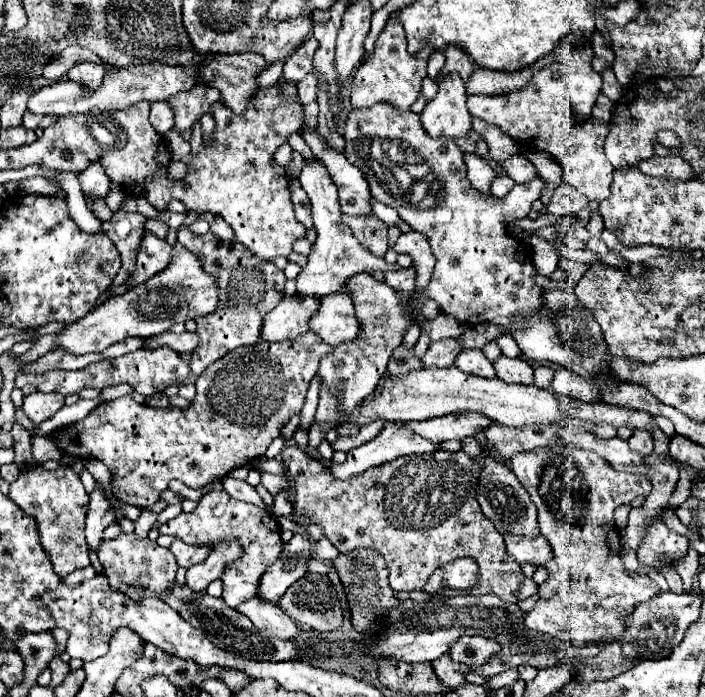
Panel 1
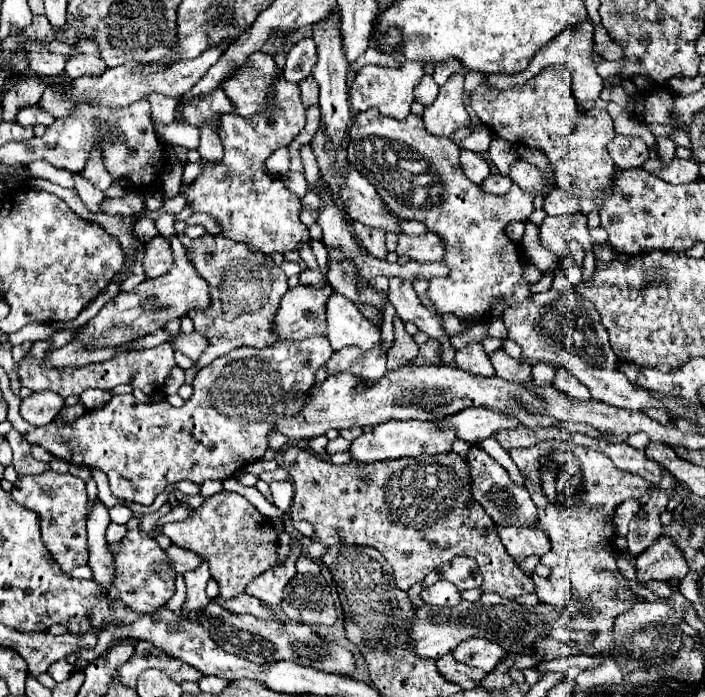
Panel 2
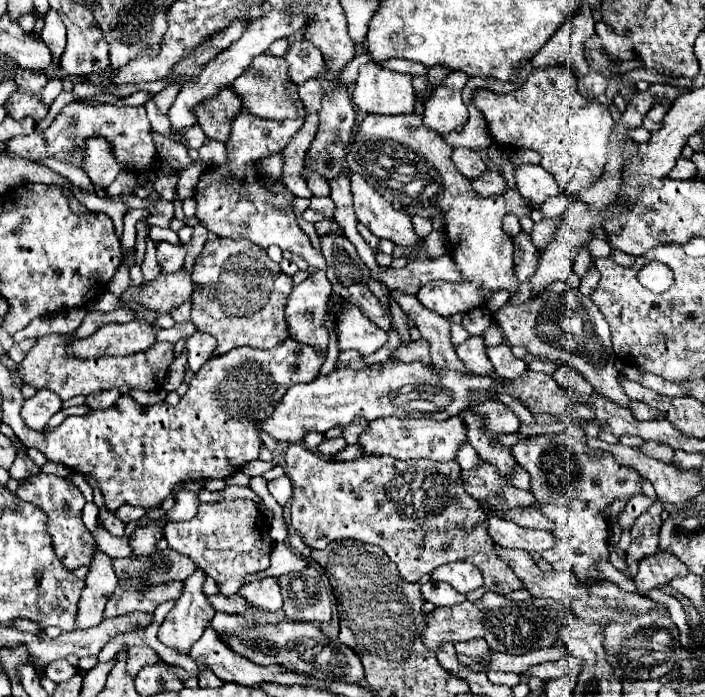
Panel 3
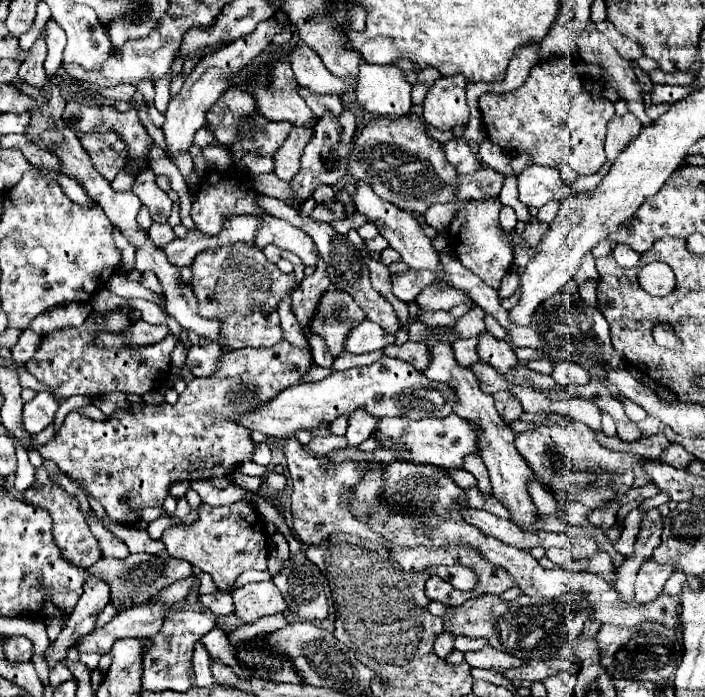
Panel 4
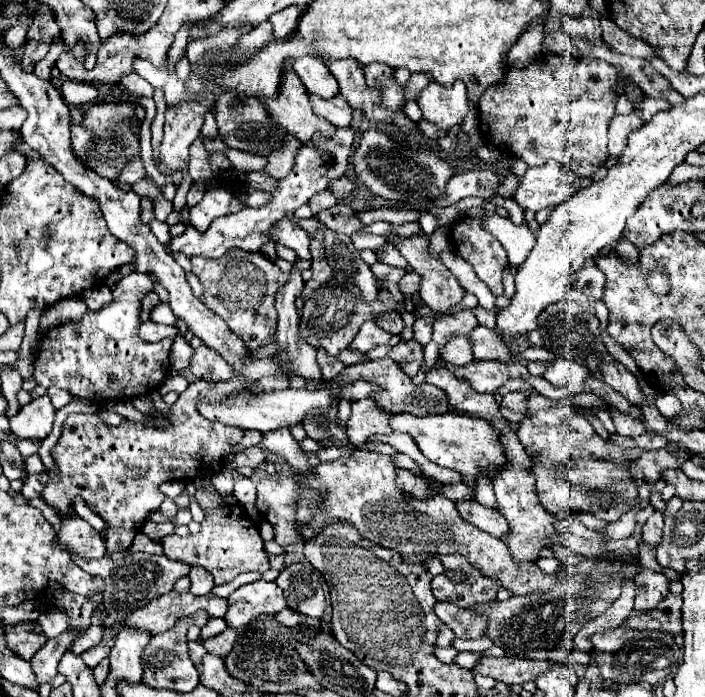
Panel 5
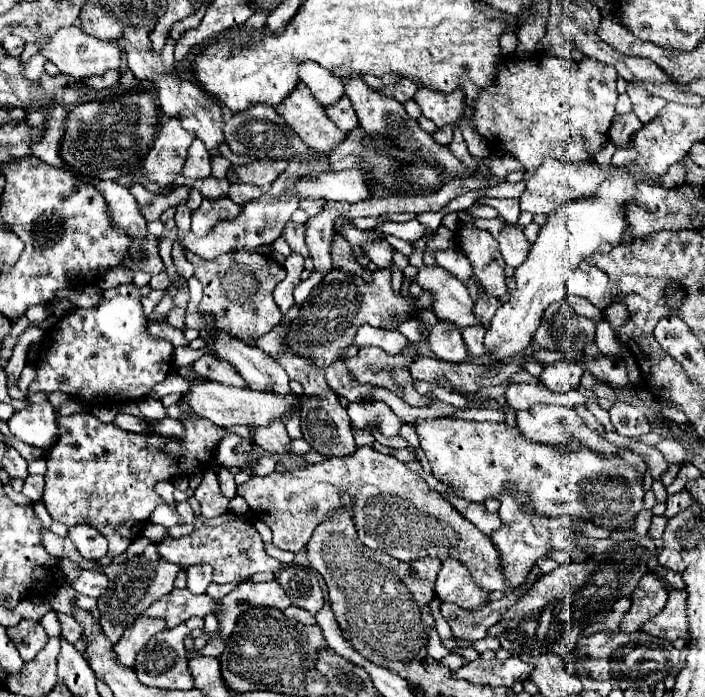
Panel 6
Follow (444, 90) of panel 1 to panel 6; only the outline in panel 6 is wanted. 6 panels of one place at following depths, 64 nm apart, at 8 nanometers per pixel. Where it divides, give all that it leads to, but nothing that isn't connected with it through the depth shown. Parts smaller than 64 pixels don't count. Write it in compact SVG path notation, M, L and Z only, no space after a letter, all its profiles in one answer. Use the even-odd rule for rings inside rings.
M420 88L414 94L414 102L420 106L422 114L428 120L432 120L438 128L458 124L464 112L464 93L461 89L456 89L451 94L444 94L430 88Z

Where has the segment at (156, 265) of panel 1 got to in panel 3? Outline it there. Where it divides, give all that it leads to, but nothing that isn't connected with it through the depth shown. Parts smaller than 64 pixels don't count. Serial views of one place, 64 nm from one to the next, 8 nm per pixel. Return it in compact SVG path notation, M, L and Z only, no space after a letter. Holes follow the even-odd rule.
M156 242L156 262L162 274L176 272L176 268L184 266L184 246L172 246L168 242Z

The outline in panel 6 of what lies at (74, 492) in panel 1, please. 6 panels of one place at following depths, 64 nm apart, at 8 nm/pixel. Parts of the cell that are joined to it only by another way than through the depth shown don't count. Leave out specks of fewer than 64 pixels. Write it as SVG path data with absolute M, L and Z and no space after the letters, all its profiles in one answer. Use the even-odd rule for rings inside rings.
M78 524L78 526L70 526L68 528L68 538L72 540L72 544L78 548L78 552L84 558L94 558L100 560L106 556L106 540L104 536L92 528L90 524Z

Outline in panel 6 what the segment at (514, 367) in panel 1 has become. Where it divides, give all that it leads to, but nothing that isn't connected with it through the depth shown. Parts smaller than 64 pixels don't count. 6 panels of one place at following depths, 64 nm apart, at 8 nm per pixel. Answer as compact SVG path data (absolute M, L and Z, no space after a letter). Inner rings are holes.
M468 326L462 330L464 334L464 342L468 346L468 352L474 358L488 358L488 348L484 344L484 336L486 336L486 328L484 326Z

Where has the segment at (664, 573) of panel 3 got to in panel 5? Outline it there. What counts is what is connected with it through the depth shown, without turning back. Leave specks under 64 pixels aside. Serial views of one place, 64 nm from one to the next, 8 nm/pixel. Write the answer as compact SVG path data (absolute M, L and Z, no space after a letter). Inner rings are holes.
M642 568L636 576L636 600L634 600L634 614L652 612L656 604L668 596L668 578L662 572L654 572L648 568Z

